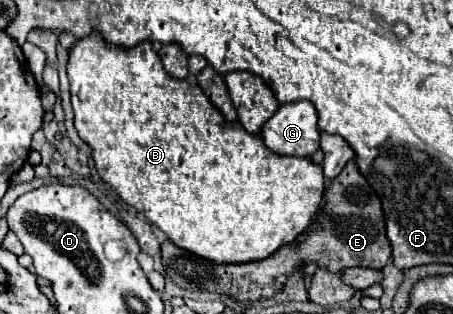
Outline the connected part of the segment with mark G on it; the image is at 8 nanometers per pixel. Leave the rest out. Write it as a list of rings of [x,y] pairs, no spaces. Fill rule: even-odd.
[[[310,101],[280,105],[264,123],[260,137],[264,145],[278,155],[310,157],[320,147],[320,129],[316,121],[318,115]]]

